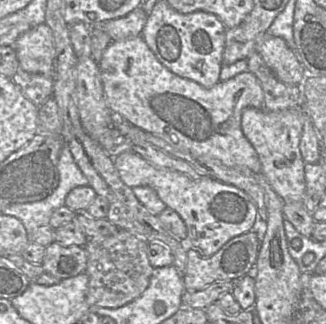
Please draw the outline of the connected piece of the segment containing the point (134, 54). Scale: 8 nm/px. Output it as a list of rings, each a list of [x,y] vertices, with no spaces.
[[[141,35],[112,42],[98,61],[103,96],[112,114],[127,123],[167,141],[174,148],[192,157],[218,159],[227,167],[247,167],[255,173],[261,172],[256,150],[241,129],[241,117],[246,108],[262,108],[264,94],[257,77],[243,72],[205,88],[192,80],[180,77],[159,62]]]

